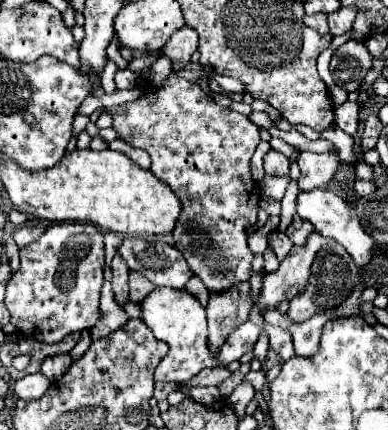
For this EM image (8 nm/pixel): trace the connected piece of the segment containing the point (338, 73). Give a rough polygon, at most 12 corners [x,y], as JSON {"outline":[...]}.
{"outline":[[350,39],[334,51],[330,71],[338,87],[356,91],[372,55]]}

